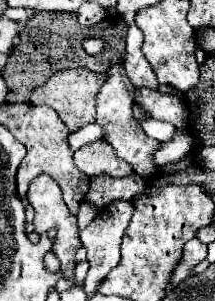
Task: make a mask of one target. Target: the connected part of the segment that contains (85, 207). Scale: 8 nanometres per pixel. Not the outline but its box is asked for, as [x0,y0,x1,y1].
[77,201,99,229]

